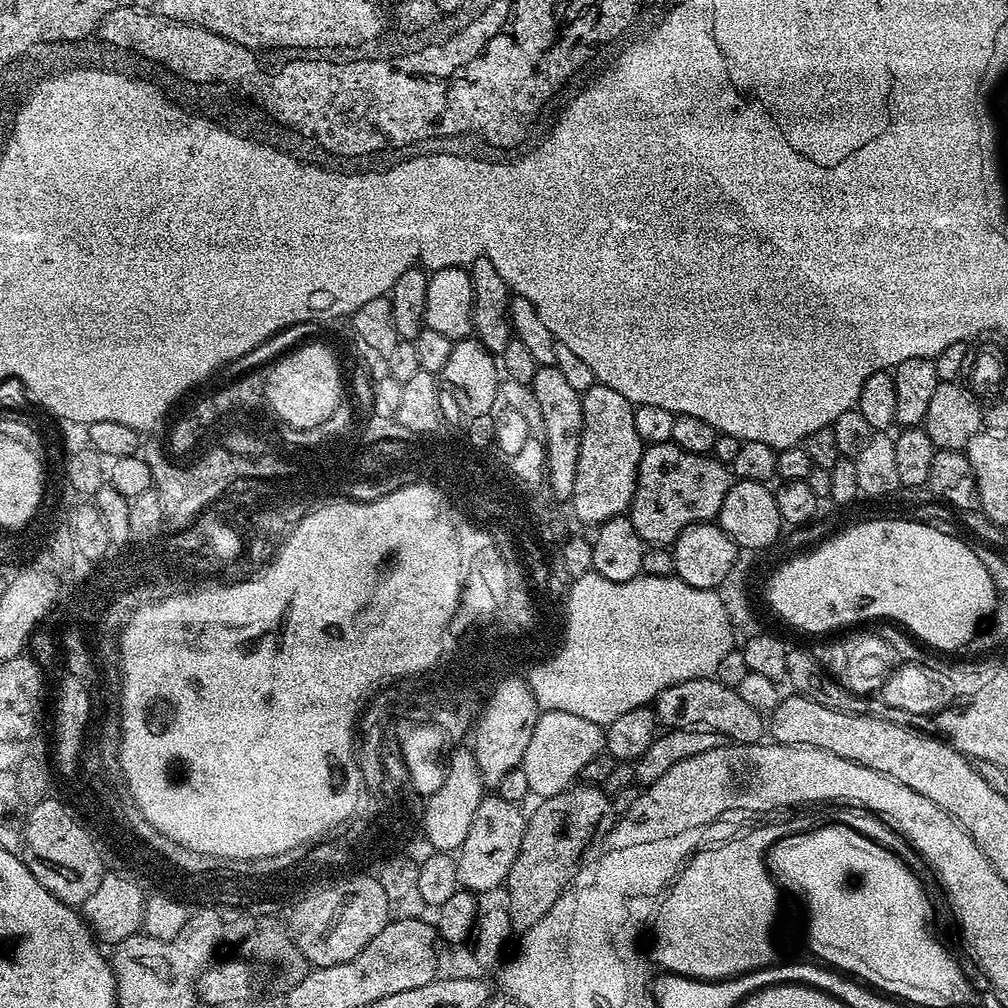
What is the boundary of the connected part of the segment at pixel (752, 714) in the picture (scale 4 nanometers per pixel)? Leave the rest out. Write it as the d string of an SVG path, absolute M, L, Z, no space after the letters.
M715 678L678 682L659 692L654 701L656 719L665 729L693 728L717 732L734 744L758 744L766 736L766 720L754 706L749 706L735 688Z

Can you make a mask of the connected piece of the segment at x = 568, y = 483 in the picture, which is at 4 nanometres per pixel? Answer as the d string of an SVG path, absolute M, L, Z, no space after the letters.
M555 366L537 367L530 387L534 398L538 398L538 410L542 410L539 422L539 427L544 428L542 455L552 499L556 502L571 501L574 478L578 478L578 450L582 446L582 394L569 385L565 376Z

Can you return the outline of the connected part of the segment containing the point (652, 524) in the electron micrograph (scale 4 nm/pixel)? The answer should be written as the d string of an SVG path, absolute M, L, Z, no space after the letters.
M671 442L649 444L640 456L632 507L626 515L645 545L668 546L686 526L715 521L733 483L729 465L711 454L690 454L690 450L682 450L682 446Z

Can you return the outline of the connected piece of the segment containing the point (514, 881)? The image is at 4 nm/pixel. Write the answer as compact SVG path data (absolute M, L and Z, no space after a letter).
M581 783L565 792L541 799L532 816L530 812L524 825L518 858L514 858L514 866L510 866L506 881L506 911L517 933L523 934L526 929L532 928L534 922L538 922L538 918L542 918L554 902L558 902L574 878L584 853L597 839L601 829L613 823L612 802L613 797L603 787Z

